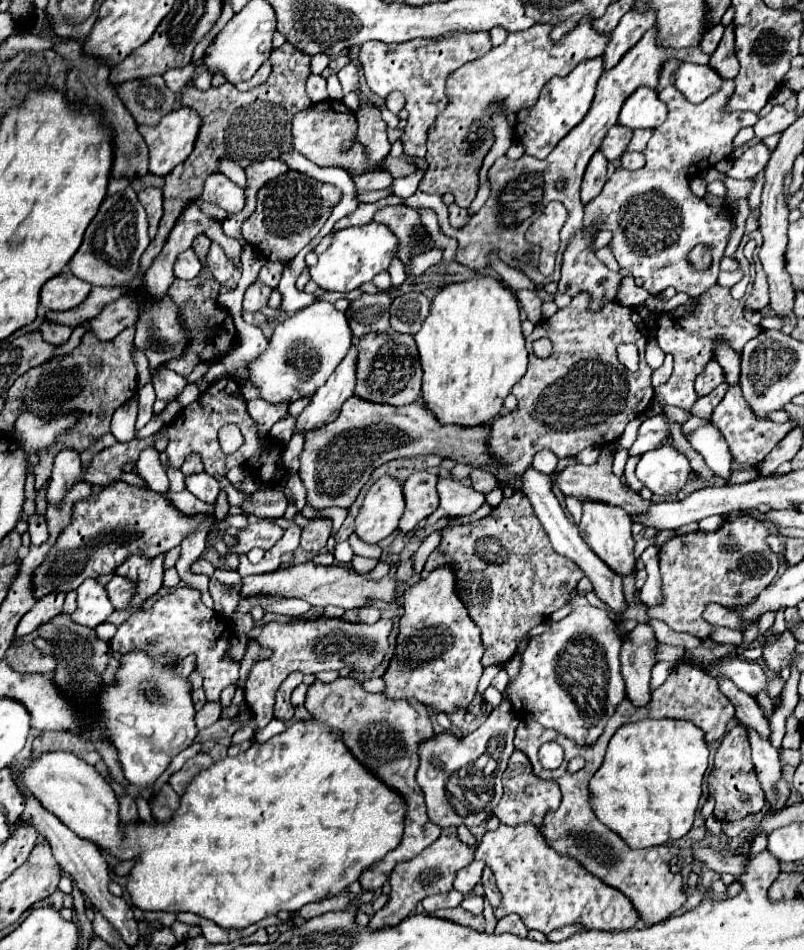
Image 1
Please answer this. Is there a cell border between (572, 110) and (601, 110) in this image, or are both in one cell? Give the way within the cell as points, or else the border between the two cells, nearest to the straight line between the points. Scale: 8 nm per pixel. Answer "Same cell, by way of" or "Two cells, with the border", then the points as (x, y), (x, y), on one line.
Two cells, with the border (564, 137), (567, 137), (567, 134), (570, 134), (571, 130), (578, 126), (579, 122), (582, 122), (590, 112), (598, 83)

